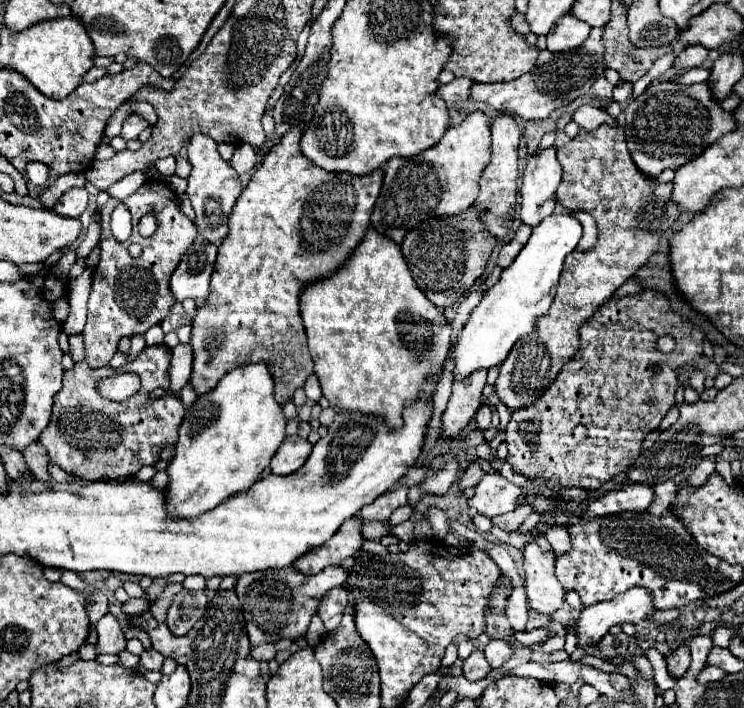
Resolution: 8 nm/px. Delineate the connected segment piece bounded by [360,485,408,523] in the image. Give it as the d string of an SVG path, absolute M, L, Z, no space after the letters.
M402 485L398 489L386 492L376 498L374 503L370 503L370 507L366 507L366 511L362 511L362 519L368 521L380 521L380 523L388 523L388 517L392 515L394 509L407 505L408 503L408 487Z

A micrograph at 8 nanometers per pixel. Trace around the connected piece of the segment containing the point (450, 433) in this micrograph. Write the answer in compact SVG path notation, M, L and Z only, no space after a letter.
M478 371L478 375L470 375L470 379L462 379L462 383L454 383L450 403L442 415L440 435L444 439L460 437L466 429L468 421L474 419L480 401L482 389L486 385L486 371Z

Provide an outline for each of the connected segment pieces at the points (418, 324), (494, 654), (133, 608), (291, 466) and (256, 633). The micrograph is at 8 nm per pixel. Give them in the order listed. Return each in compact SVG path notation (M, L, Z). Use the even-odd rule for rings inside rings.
M368 227L364 239L358 243L352 257L342 267L338 267L326 279L318 279L318 281L306 285L306 289L300 295L300 315L302 315L304 327L306 327L306 335L308 335L308 349L310 349L310 355L314 359L314 373L318 375L322 395L330 401L330 405L338 407L340 411L366 411L370 415L386 415L386 419L390 419L390 427L402 427L402 407L404 407L404 403L418 397L418 391L422 389L422 383L424 383L426 375L430 371L434 371L434 367L442 367L442 363L446 359L446 351L450 349L452 331L446 325L446 317L442 315L440 309L434 307L434 303L430 303L424 297L424 293L414 283L412 273L410 273L410 269L408 269L408 265L402 257L400 245L394 243L392 239L380 235L374 227Z
M490 641L486 647L484 647L484 655L486 655L486 659L488 659L488 663L494 667L494 669L498 669L504 661L508 661L510 657L512 657L512 653L514 653L514 649L512 647L508 647L504 641Z
M144 598L129 599L122 605L122 610L127 615L142 615L150 603Z
M286 437L282 447L278 449L278 453L274 455L272 463L270 463L270 469L274 475L290 475L294 471L298 471L304 461L308 459L312 451L312 445L302 439L302 437Z
M332 565L316 575L304 575L294 567L286 567L282 571L256 571L244 573L236 581L236 595L242 603L246 631L252 645L260 643L276 643L280 639L298 639L306 635L312 615L318 609L322 595L334 587L340 587L348 577L348 569Z

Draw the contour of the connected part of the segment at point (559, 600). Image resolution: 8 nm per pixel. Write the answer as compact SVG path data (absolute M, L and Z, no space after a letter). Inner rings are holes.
M530 541L524 549L524 587L528 603L534 611L552 615L564 603L564 587L554 575L556 555L544 551L536 541Z

